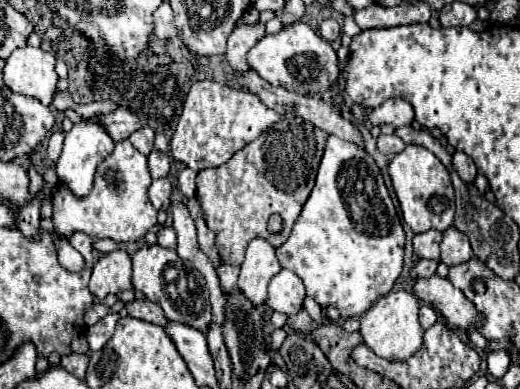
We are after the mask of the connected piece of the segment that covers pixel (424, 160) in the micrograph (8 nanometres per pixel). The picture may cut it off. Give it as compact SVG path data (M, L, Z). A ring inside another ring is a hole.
M407 145L401 153L393 157L387 167L395 195L401 205L401 213L405 223L411 227L413 233L425 233L429 229L445 231L453 223L455 213L455 195L449 181L449 173L443 163L425 147Z

